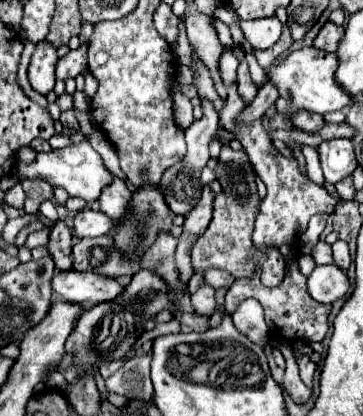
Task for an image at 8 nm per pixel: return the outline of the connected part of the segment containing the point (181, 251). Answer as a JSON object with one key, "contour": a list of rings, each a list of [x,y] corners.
{"contour":[[[204,186],[202,190],[202,198],[196,204],[196,208],[188,214],[186,222],[184,222],[184,232],[178,238],[178,248],[176,248],[176,266],[180,272],[180,280],[188,282],[194,274],[192,264],[190,264],[190,250],[194,246],[194,242],[204,234],[204,230],[208,228],[208,222],[212,220],[212,200],[214,200],[214,192],[210,186]]]}

